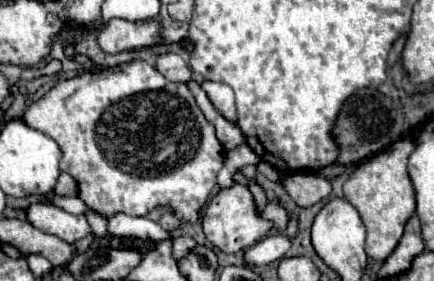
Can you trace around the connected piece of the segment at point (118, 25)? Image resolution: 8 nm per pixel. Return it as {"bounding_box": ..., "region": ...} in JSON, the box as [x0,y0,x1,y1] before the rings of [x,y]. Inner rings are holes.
{"bounding_box":[98,19,160,53],"region":[[[124,19],[108,21],[98,33],[98,45],[104,53],[120,53],[154,45],[158,41],[160,27],[154,21],[132,23]]]}

